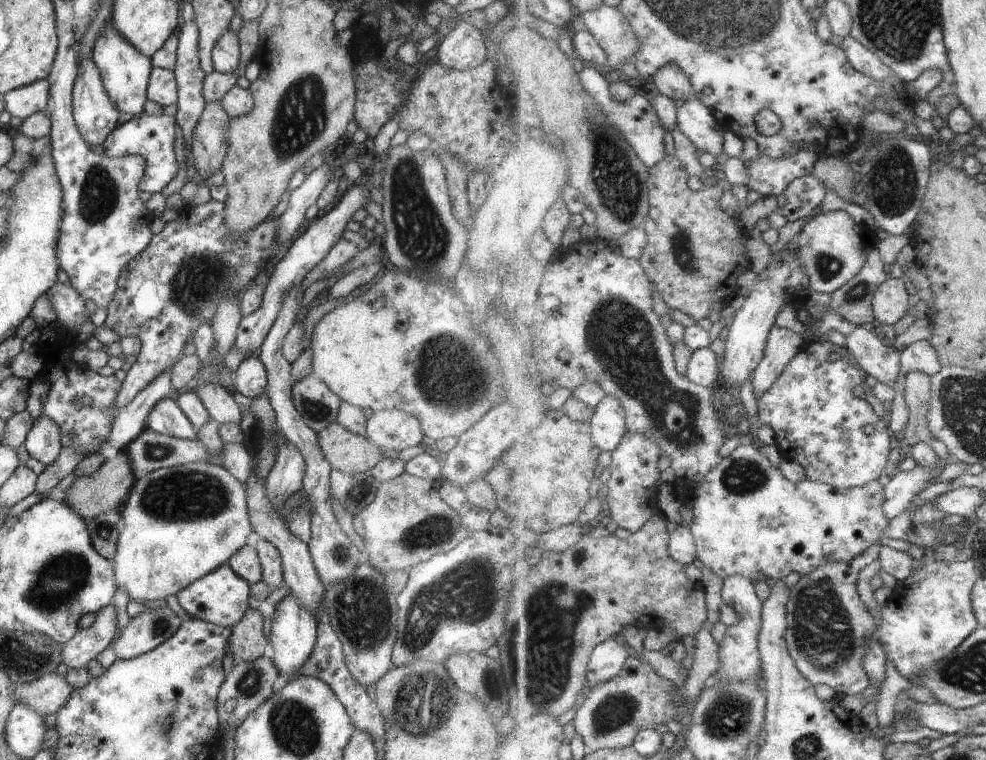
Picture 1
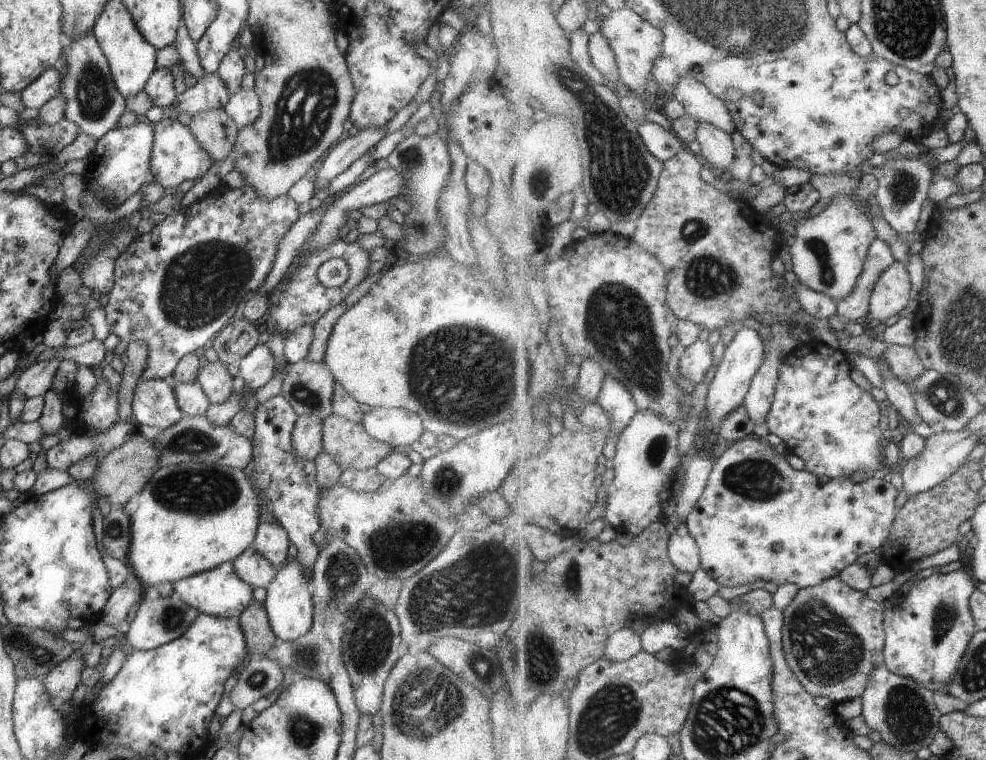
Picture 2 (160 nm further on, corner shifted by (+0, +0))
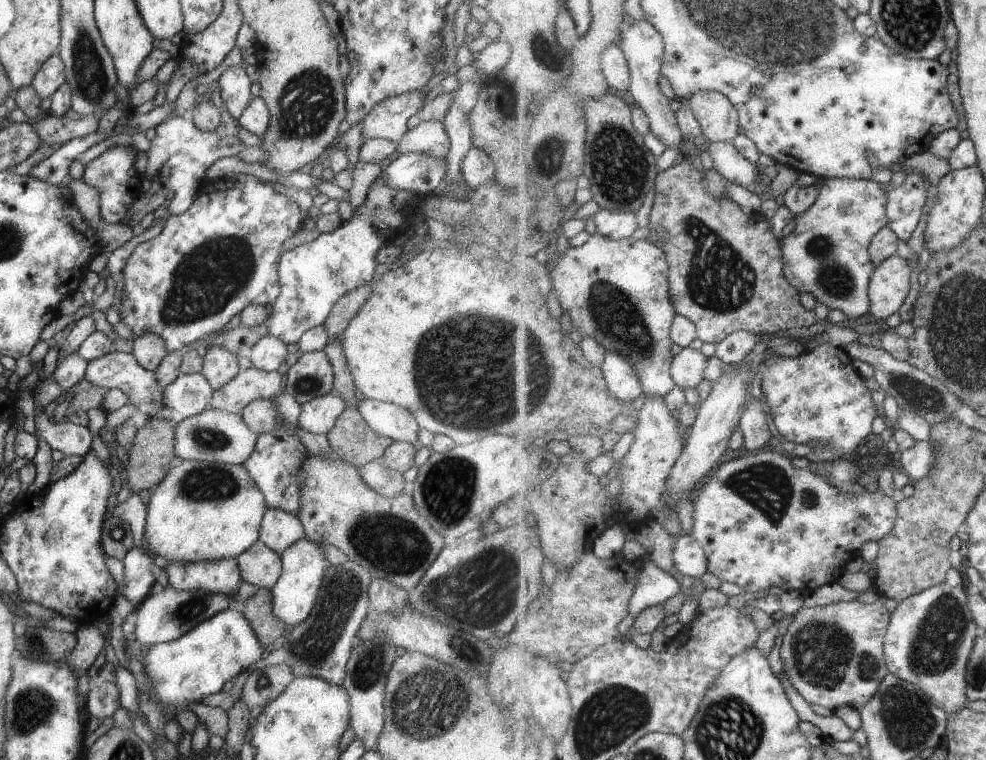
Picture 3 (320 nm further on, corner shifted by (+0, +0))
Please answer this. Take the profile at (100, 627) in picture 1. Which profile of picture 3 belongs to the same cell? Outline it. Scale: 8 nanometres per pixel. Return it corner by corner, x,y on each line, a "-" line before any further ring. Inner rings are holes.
134,546
121,560
124,585
121,595
135,608
149,594
156,582
156,568
153,555

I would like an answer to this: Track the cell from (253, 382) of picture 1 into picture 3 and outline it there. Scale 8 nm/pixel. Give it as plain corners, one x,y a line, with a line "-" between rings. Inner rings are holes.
263,336
253,344
249,354
251,368
263,370
263,372
283,370
284,359
286,358
285,344
279,338

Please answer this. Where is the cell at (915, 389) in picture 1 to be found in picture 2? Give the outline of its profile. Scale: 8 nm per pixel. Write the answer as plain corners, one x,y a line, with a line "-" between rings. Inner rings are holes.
889,345
884,356
891,369
903,382
915,382
925,374
926,369
914,348

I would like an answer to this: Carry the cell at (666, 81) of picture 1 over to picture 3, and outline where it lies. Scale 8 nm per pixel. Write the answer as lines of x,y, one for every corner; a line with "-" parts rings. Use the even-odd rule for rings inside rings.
703,90
688,100
694,118
710,142
730,142
740,133
737,108
723,94

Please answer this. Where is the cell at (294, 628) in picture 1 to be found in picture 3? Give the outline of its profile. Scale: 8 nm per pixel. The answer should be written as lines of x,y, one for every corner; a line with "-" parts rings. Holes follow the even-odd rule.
306,536
289,544
280,555
281,574
269,592
271,592
272,614
277,618
277,622
283,622
284,628
291,629
309,616
309,612
314,606
317,588
321,584
323,568
332,564
326,559
326,555
322,551
322,544
311,542
311,540
307,540

